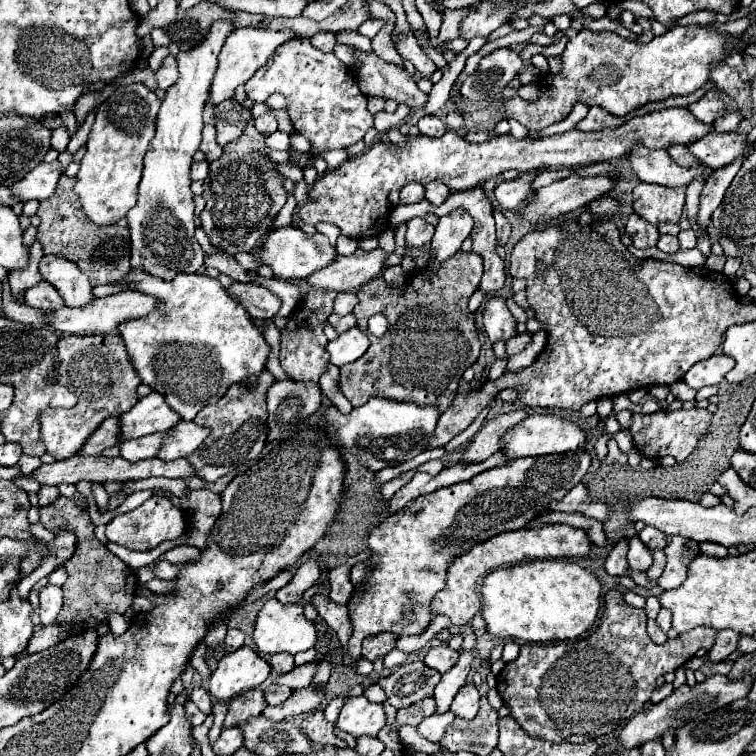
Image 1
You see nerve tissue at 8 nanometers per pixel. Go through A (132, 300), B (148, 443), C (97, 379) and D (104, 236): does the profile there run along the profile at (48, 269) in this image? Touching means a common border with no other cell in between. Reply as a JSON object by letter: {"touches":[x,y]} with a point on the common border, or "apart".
{"A":{"touches":[79,306]},"B":"apart","C":"apart","D":{"touches":[73,263]}}

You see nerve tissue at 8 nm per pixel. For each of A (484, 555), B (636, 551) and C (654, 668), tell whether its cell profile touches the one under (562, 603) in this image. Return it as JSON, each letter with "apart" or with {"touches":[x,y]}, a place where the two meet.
{"A":{"touches":[506,566]},"B":"apart","C":{"touches":[546,643]}}

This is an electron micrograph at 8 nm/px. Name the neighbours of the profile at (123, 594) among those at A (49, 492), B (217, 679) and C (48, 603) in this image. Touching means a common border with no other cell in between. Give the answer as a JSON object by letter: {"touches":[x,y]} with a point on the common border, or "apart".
{"A":{"touches":[51,502]},"B":"apart","C":{"touches":[60,609]}}

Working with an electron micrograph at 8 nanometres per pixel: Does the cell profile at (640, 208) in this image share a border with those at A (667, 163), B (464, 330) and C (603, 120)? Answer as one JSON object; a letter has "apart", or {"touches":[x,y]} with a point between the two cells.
{"A":{"touches":[663,185]},"B":"apart","C":"apart"}

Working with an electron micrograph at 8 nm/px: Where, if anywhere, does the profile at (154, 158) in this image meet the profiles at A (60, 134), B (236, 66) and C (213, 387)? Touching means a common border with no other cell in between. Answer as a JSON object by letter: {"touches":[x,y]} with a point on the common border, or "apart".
{"A":"apart","B":{"touches":[217,64]},"C":{"touches":[162,277]}}

